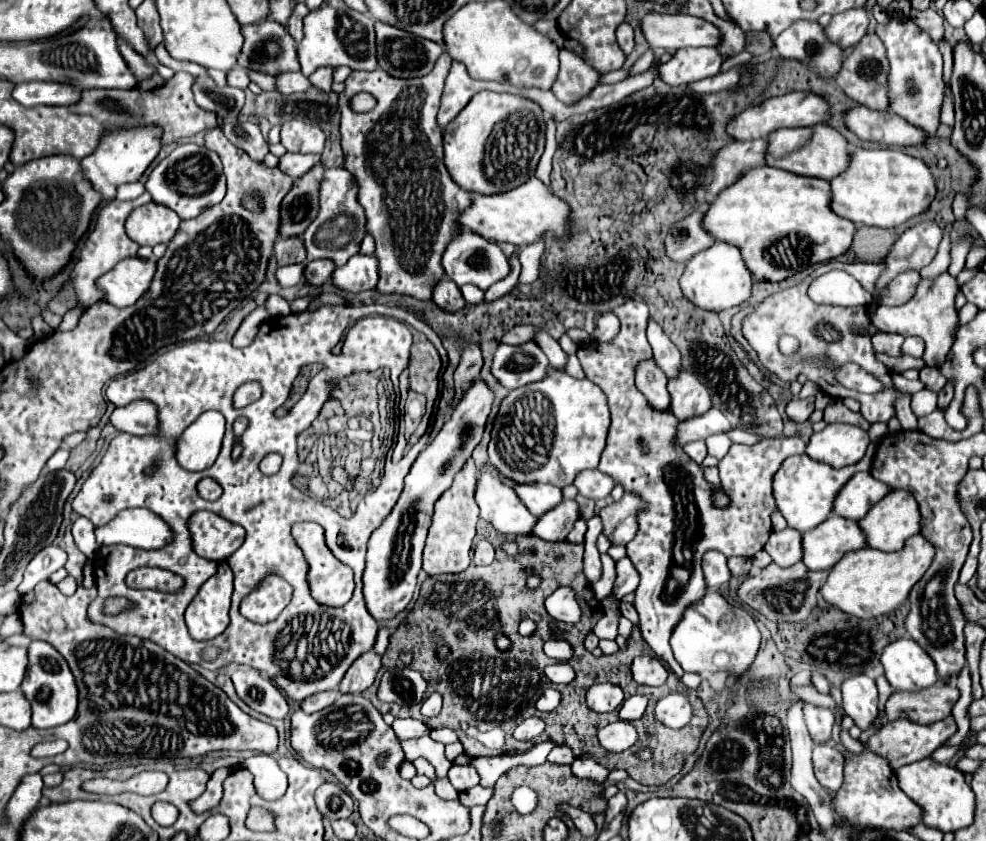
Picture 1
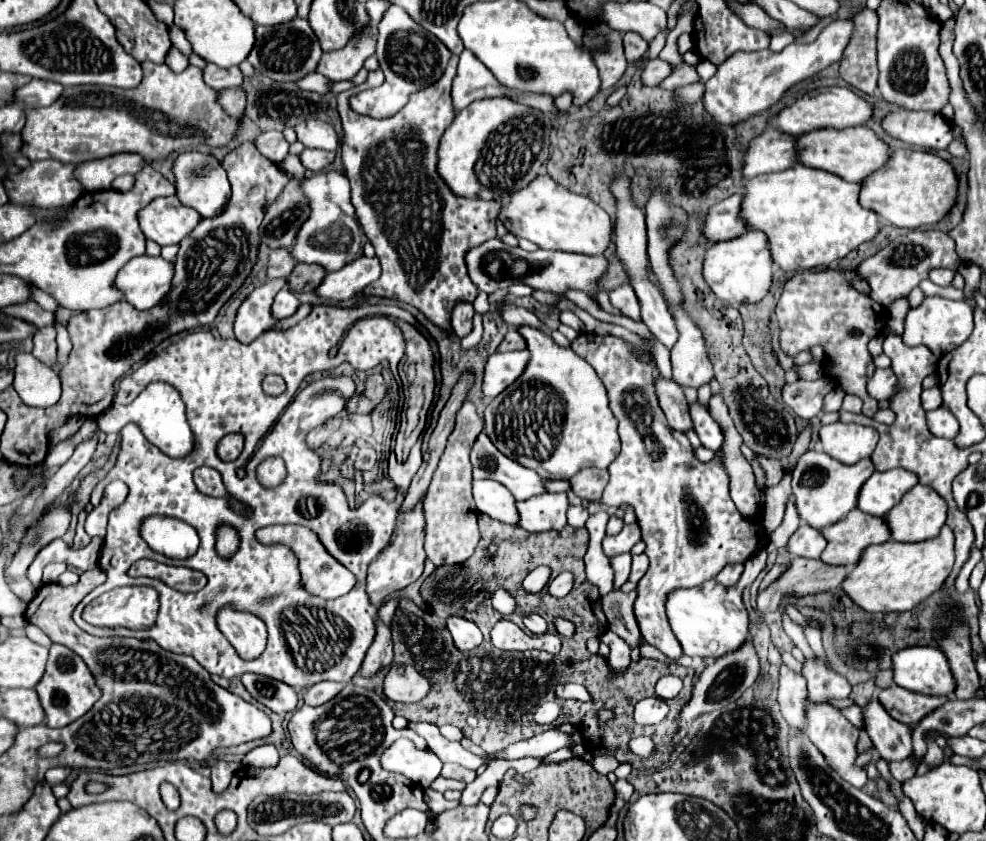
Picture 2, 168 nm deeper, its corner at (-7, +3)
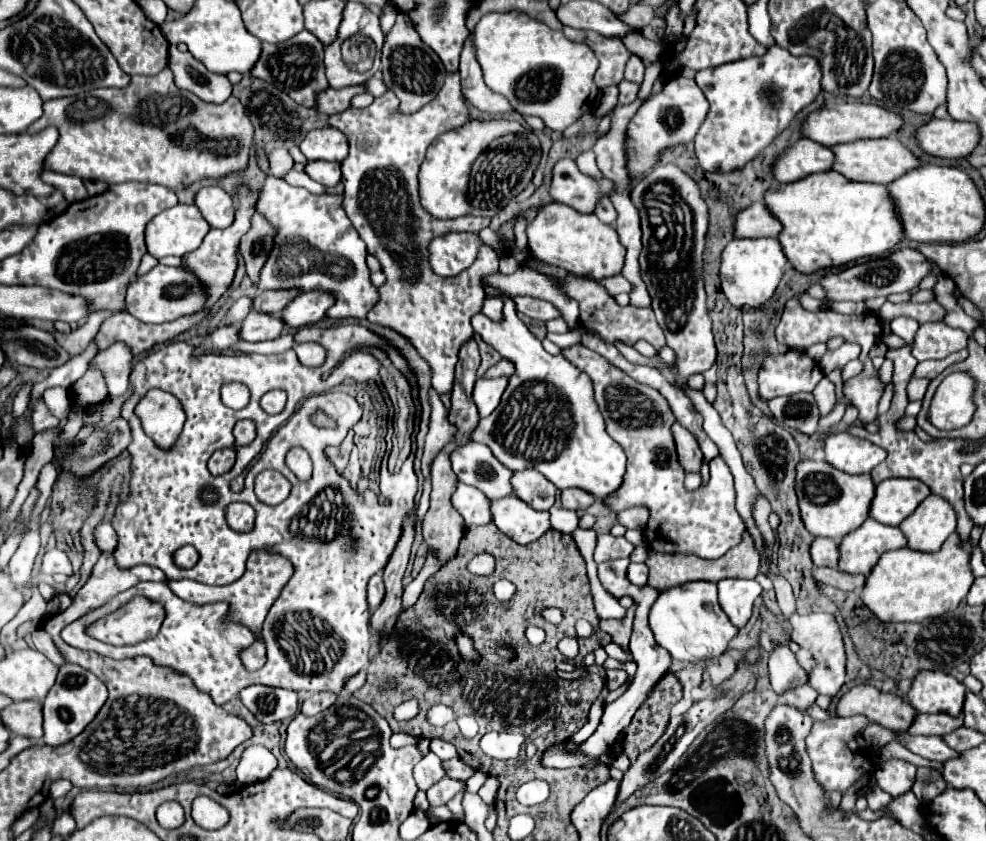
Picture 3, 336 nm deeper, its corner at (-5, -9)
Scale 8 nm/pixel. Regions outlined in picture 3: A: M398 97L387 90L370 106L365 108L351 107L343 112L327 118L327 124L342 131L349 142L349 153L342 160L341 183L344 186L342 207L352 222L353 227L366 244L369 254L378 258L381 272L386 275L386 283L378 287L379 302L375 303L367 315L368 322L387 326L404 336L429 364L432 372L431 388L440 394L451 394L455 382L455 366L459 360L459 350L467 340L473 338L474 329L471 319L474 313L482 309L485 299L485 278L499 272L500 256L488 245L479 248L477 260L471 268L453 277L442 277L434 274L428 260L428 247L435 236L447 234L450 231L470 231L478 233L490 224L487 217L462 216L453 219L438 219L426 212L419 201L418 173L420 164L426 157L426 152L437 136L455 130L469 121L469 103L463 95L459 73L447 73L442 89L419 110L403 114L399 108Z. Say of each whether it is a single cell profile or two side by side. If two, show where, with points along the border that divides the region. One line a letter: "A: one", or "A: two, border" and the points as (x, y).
A: one

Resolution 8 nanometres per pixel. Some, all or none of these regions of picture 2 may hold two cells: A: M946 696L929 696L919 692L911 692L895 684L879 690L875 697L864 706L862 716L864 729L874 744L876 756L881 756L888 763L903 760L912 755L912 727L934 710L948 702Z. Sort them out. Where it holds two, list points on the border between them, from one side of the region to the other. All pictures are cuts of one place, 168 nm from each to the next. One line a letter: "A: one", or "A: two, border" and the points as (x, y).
A: two, border (877, 696), (883, 707), (895, 719), (911, 727)

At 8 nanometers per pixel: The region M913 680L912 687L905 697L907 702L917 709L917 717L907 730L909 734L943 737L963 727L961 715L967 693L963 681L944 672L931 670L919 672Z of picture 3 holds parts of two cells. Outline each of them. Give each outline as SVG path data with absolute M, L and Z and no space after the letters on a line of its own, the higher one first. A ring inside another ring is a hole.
M923 671L913 679L906 700L920 713L942 713L961 717L967 688L955 676L939 671Z
M917 712L917 717L910 724L907 732L914 736L939 736L953 732L954 730L963 727L962 717L953 717L942 713L920 713Z

